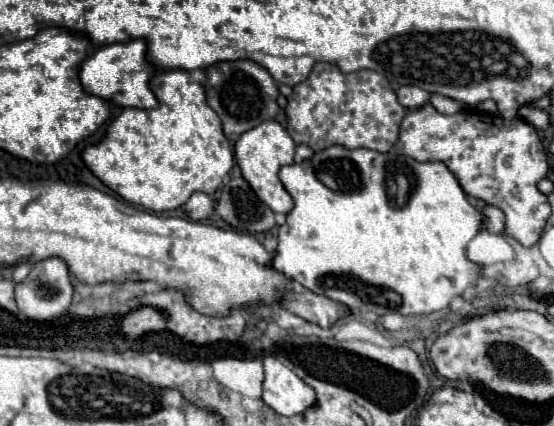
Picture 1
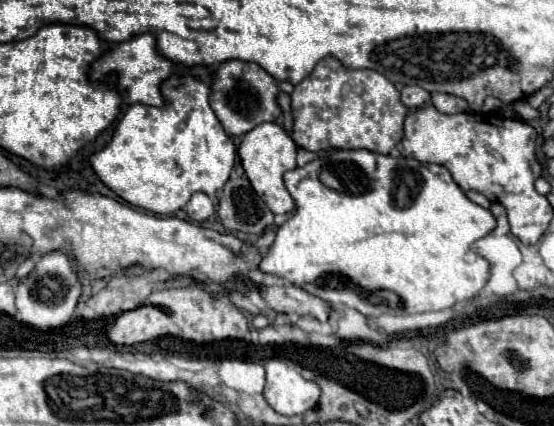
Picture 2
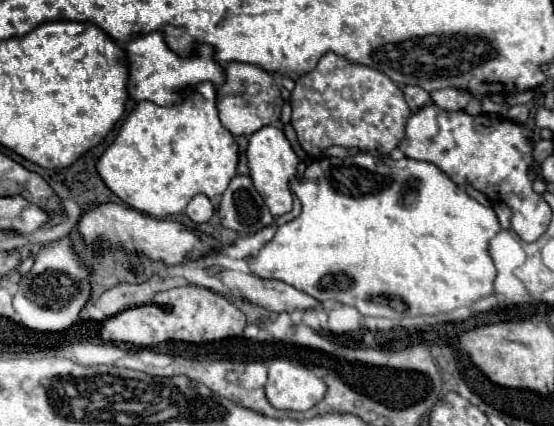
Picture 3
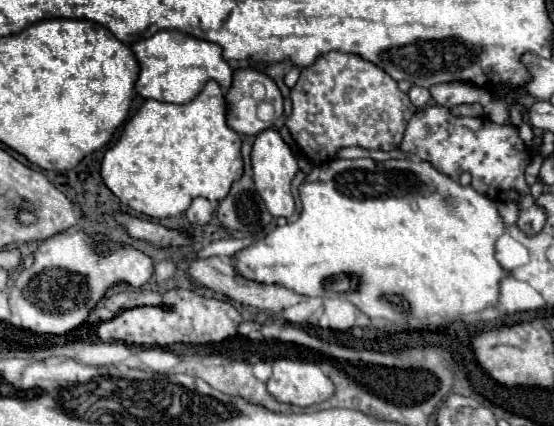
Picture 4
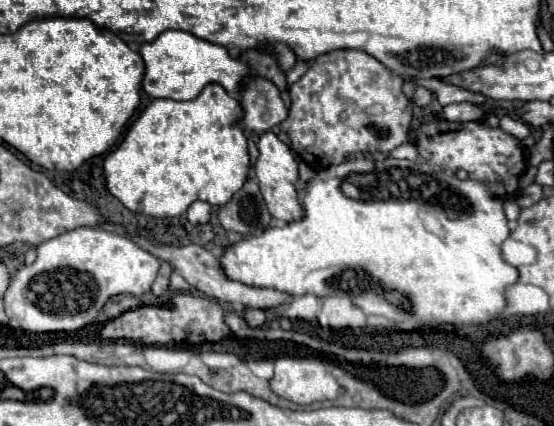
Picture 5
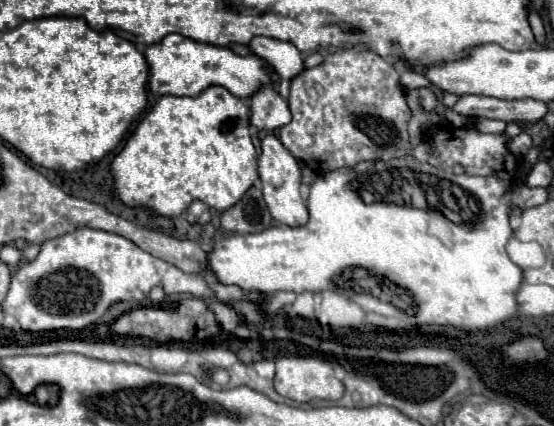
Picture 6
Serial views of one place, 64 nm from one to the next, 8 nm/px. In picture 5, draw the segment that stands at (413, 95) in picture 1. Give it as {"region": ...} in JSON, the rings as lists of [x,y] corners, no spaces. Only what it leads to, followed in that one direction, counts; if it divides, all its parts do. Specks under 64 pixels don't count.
{"region":[[[416,86],[412,100],[414,100],[416,106],[422,106],[422,108],[424,108],[424,106],[428,106],[428,104],[432,102],[432,92],[426,90],[424,86]]]}

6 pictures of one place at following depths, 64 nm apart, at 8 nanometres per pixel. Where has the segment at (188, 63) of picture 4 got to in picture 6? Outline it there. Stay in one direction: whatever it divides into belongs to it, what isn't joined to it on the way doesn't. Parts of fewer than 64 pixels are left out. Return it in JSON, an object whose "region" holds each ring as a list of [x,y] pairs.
{"region":[[[168,34],[160,42],[150,44],[144,52],[146,62],[150,66],[148,88],[158,96],[198,96],[212,84],[224,86],[238,98],[252,96],[262,84],[270,82],[270,70],[266,62],[256,56],[238,56],[230,48],[202,44],[196,40],[188,40],[180,34]]]}

